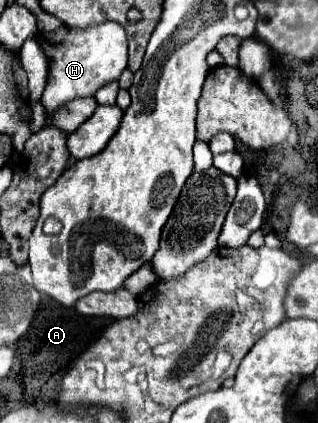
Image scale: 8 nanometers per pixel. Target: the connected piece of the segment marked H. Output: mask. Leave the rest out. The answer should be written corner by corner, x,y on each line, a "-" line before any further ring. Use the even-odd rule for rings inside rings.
104,22
90,26
86,30
78,28
58,28
54,32
40,32
38,42
42,44
48,62
50,62
50,76
48,76
48,86
42,96
42,104
48,112
48,122
52,120
52,112
60,106
64,106
72,98
80,96
90,96
96,94
98,88
104,84
118,80
122,70
128,64
128,42
126,42
126,32
120,24
116,22

